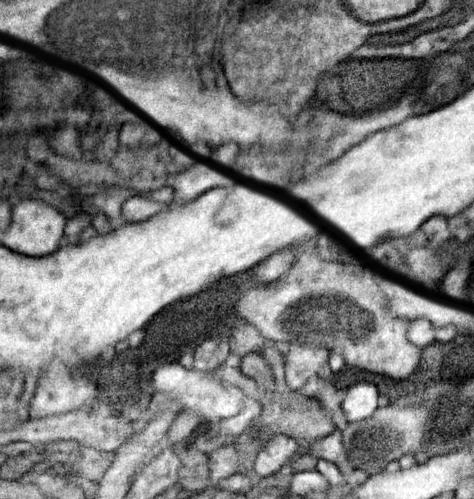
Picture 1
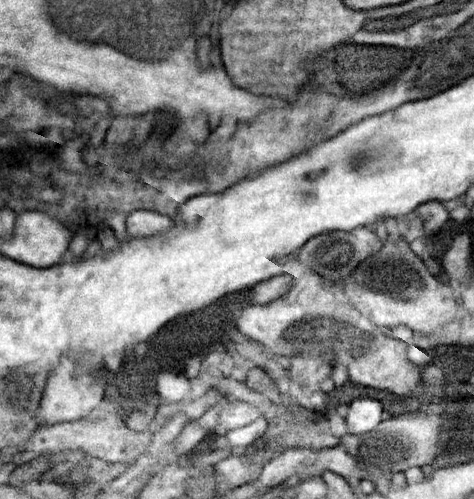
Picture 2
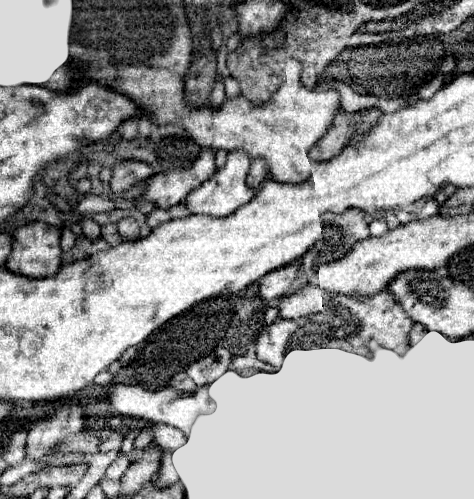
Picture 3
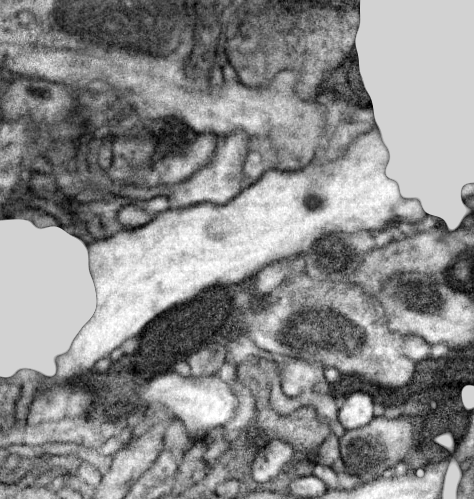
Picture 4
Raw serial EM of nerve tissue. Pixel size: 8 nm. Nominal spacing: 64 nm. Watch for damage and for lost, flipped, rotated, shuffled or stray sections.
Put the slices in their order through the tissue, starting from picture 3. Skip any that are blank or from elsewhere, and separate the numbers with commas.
3, 4, 1, 2

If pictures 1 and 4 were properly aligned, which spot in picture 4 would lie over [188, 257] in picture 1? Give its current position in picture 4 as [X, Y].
[183, 266]

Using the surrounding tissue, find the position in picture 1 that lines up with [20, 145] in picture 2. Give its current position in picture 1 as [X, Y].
[17, 128]

